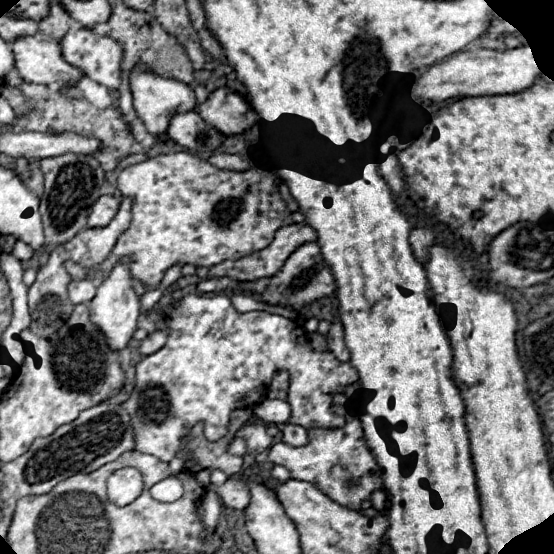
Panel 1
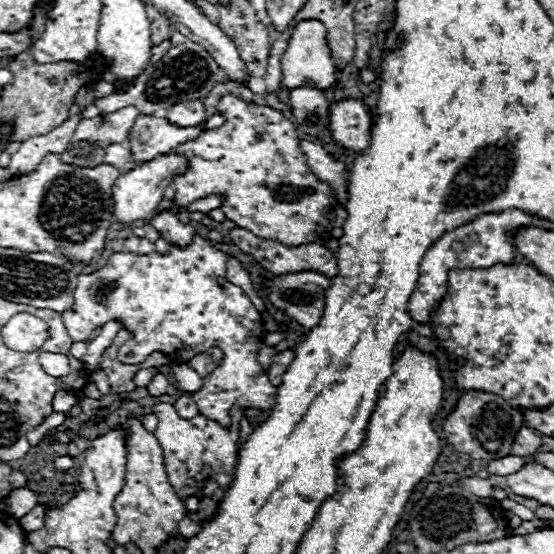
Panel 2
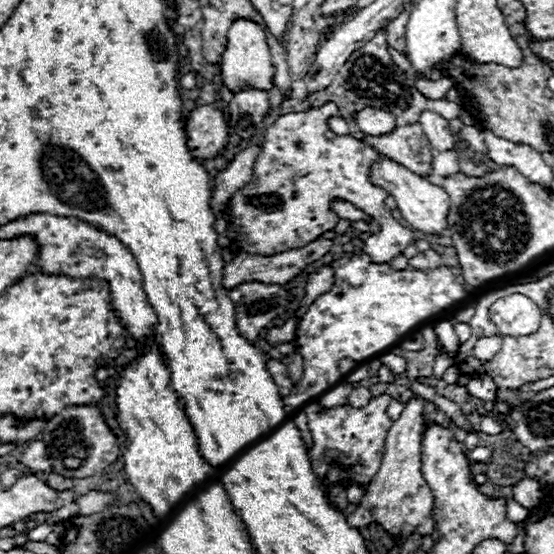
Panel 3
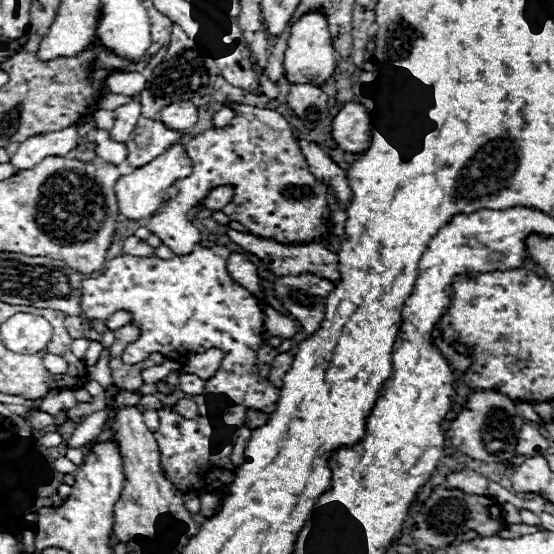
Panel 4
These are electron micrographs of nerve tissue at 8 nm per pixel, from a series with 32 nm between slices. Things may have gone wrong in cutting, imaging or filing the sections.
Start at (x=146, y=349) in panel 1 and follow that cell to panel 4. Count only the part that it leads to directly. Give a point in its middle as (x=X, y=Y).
(x=136, y=247)

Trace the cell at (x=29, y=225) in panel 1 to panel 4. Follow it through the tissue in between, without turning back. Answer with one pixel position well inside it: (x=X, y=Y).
(x=126, y=29)

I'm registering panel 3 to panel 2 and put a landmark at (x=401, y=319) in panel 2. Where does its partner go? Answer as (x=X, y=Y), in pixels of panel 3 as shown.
(x=159, y=329)

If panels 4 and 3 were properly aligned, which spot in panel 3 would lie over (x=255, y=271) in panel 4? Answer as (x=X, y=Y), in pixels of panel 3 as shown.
(x=305, y=281)

